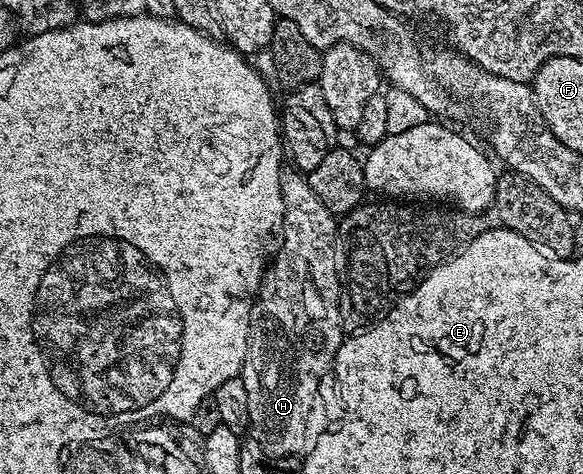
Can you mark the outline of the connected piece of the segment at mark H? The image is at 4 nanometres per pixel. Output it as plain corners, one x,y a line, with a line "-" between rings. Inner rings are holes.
291,167
291,169
287,168
280,180
280,228
282,241
276,245
276,252
273,254
265,277
262,278
262,287
258,290
258,295
254,299
254,305
248,314
248,344
246,347
246,358
241,362
242,372
240,374
244,387
248,390
250,429
253,436
257,437
259,446
266,457
272,453
295,454
301,451
303,425
306,425
307,412
312,409
312,405
316,401
316,393
320,383
318,374
333,366
334,356
338,354
338,348
342,346
344,340
344,326
342,324
342,316
340,315
342,278
344,276
343,270
340,268
340,225
336,220
335,214
330,213
328,207
316,197
316,193
312,191
307,178
294,167

